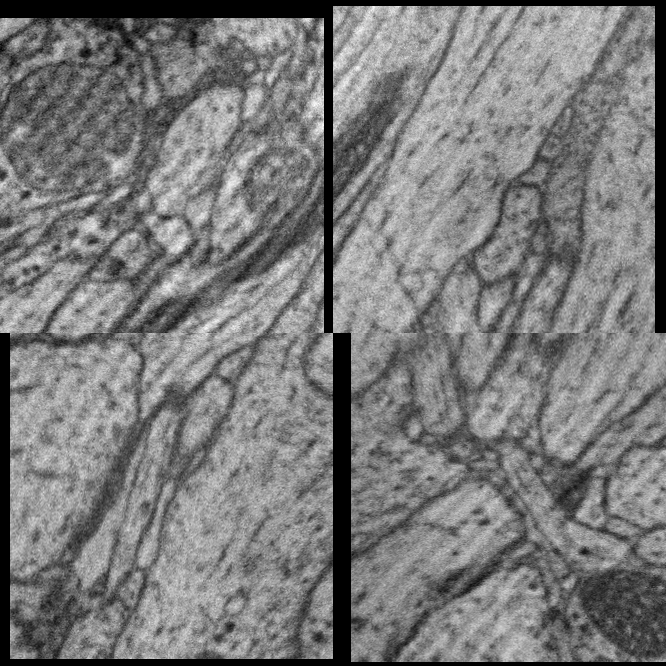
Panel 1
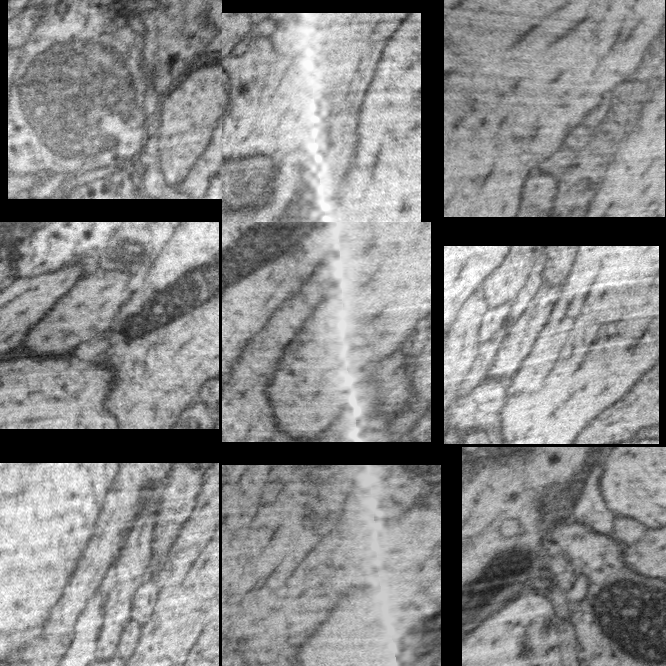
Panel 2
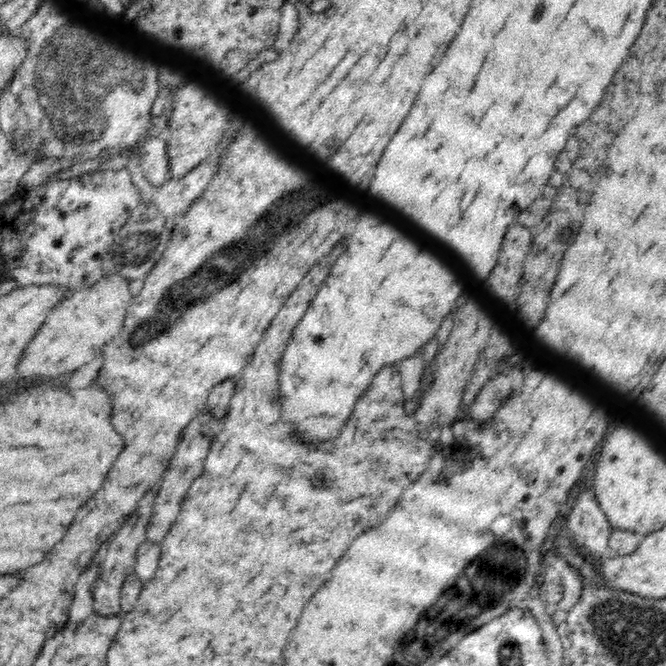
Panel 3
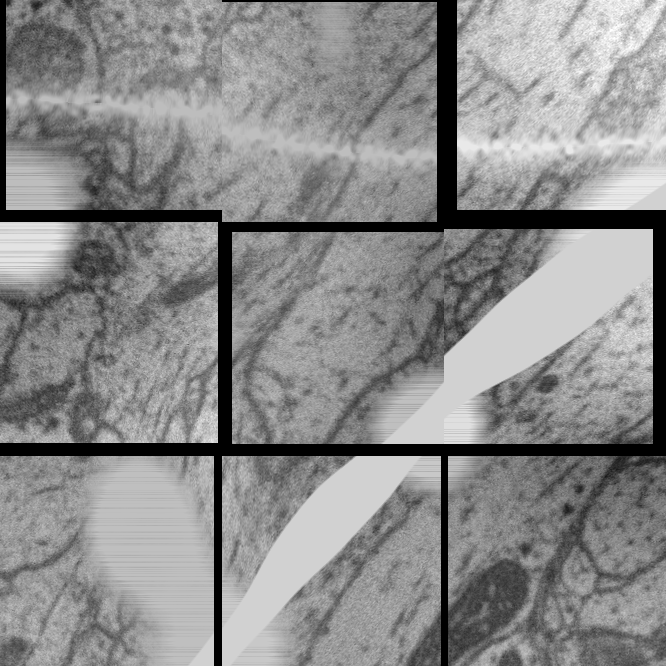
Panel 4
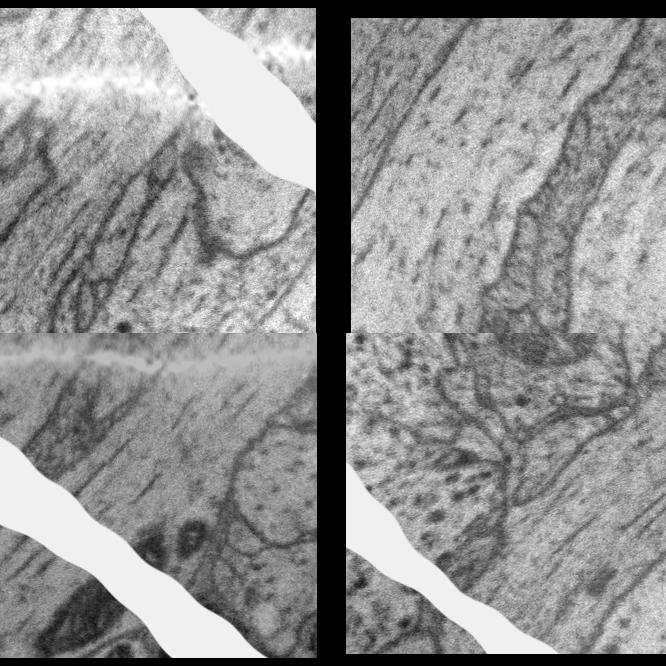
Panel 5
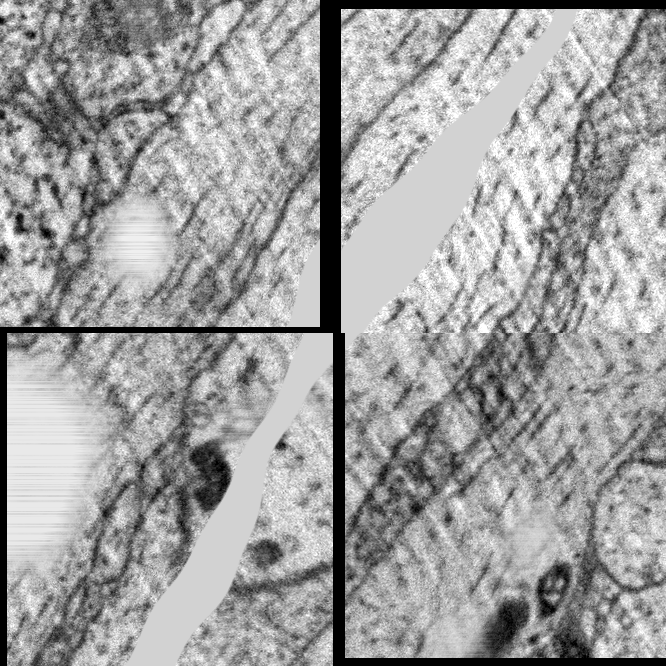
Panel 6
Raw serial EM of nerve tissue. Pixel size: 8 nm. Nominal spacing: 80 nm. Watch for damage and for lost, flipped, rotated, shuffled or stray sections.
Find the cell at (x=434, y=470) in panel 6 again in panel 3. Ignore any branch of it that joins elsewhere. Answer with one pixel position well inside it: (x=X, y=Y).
(x=453, y=369)

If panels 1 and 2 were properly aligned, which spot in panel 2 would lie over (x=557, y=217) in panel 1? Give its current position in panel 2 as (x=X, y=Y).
(x=572, y=205)

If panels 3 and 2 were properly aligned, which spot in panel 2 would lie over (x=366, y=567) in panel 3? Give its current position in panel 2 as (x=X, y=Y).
(x=362, y=610)

